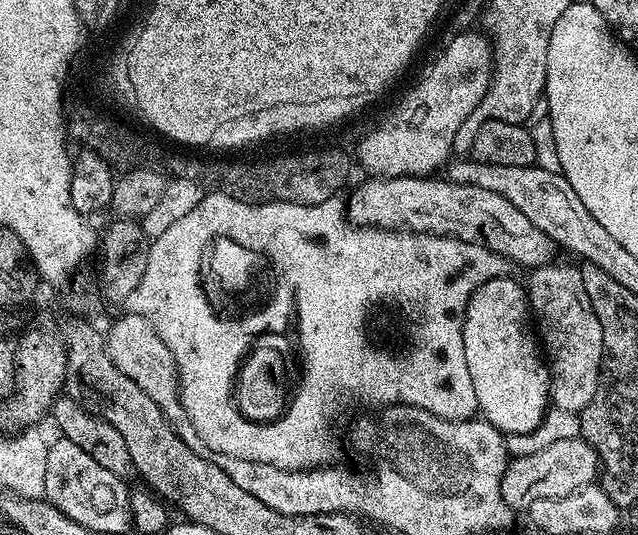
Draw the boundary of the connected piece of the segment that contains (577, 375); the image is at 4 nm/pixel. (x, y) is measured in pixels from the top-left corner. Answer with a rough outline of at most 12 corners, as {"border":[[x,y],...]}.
{"border":[[555,262],[524,287],[553,407],[581,414],[604,346],[582,269]]}

